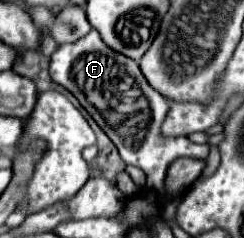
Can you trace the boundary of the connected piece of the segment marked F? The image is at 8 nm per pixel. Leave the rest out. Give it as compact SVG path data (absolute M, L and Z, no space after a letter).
M91 29L85 37L81 37L79 41L75 43L67 43L67 45L61 45L53 57L51 57L51 67L49 67L49 73L51 73L51 79L59 85L63 85L69 93L73 93L77 97L77 101L83 105L83 109L95 119L95 123L107 133L107 137L115 143L115 147L119 149L119 155L125 163L129 165L135 165L139 167L145 177L147 177L147 183L145 183L145 193L151 195L151 199L155 201L161 201L163 195L165 195L165 175L167 175L167 169L169 165L179 159L179 157L193 157L193 159L199 159L199 161L205 161L207 155L209 155L209 145L197 145L197 143L191 143L187 137L163 137L159 127L169 111L169 103L163 95L159 95L147 81L145 77L141 75L141 69L137 65L137 61L121 55L121 53L115 53L113 49L109 49L99 33L95 29Z

